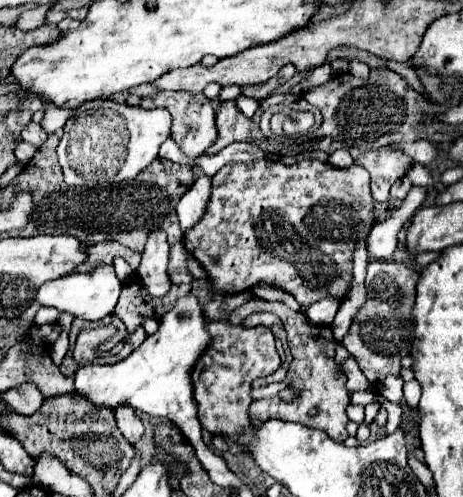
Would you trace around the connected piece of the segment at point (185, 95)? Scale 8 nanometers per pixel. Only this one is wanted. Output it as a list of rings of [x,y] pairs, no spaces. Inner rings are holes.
[[[162,91],[154,97],[144,97],[140,107],[144,109],[156,109],[156,107],[166,107],[174,121],[172,121],[172,139],[178,143],[178,147],[188,155],[188,157],[200,157],[214,141],[216,141],[216,109],[204,93],[190,93],[190,91]]]

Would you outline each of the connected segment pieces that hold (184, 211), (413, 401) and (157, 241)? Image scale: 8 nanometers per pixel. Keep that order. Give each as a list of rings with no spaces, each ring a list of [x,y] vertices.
[[[202,175],[190,187],[190,191],[178,203],[178,217],[182,225],[182,233],[188,233],[206,213],[210,201],[210,177]]]
[[[412,379],[410,383],[404,383],[404,399],[410,407],[418,405],[420,395],[422,395],[422,387],[420,387],[420,383],[416,383],[416,379]]]
[[[164,231],[150,233],[146,241],[146,249],[142,253],[142,263],[136,273],[142,287],[154,299],[162,299],[172,287],[172,281],[168,275],[169,252],[170,245],[166,241]]]

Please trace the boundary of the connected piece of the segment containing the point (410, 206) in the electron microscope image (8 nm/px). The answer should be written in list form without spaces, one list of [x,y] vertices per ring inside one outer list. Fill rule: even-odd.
[[[412,187],[406,199],[402,201],[402,205],[392,213],[392,217],[372,227],[368,235],[368,243],[366,243],[370,259],[390,259],[394,255],[394,251],[398,249],[400,229],[414,215],[414,211],[424,203],[424,199],[426,199],[426,189]]]

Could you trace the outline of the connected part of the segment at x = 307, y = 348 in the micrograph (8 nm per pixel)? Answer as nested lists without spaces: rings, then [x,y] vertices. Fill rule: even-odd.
[[[252,297],[244,305],[236,307],[236,311],[232,311],[228,321],[230,323],[242,323],[249,315],[257,312],[274,313],[284,323],[288,347],[290,347],[292,357],[294,357],[292,363],[290,363],[290,369],[288,369],[288,383],[294,385],[300,391],[300,395],[292,403],[284,403],[280,397],[268,397],[268,399],[254,401],[250,405],[252,425],[262,427],[268,419],[308,423],[314,429],[324,429],[334,441],[344,441],[348,437],[348,433],[346,433],[346,423],[348,423],[346,407],[350,403],[350,393],[344,387],[346,377],[338,371],[338,367],[334,363],[336,341],[332,337],[330,327],[316,327],[308,321],[308,317],[304,313],[292,311],[284,303],[278,303],[278,301],[272,303],[272,301],[266,301],[266,299],[260,299],[260,297]],[[314,407],[318,409],[316,413],[312,411]]]

